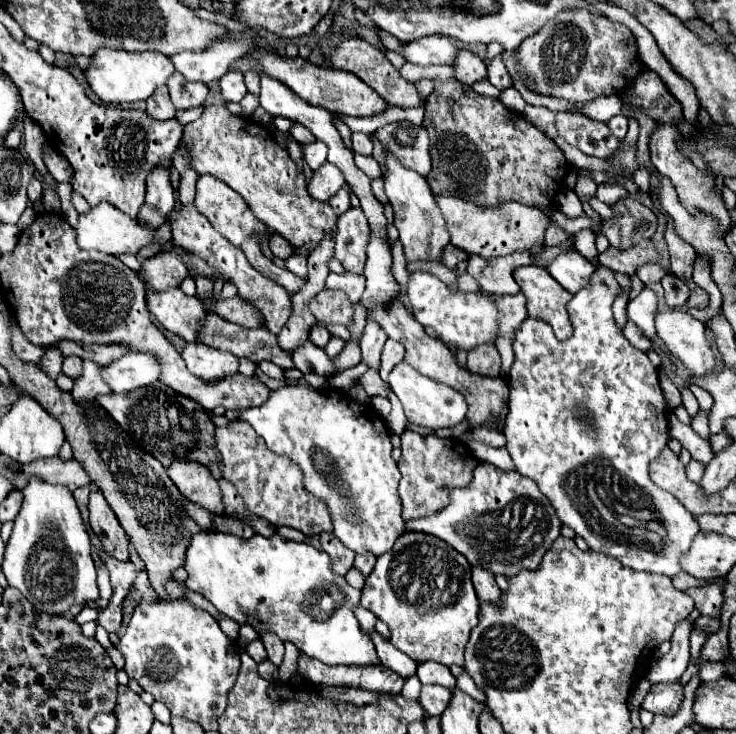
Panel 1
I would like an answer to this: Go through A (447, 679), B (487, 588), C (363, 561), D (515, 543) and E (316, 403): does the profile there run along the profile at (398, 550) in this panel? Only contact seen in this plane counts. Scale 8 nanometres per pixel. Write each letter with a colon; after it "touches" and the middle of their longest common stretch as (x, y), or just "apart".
A: touches (434, 660)
B: touches (473, 585)
C: touches (373, 568)
D: touches (445, 542)
E: touches (392, 546)

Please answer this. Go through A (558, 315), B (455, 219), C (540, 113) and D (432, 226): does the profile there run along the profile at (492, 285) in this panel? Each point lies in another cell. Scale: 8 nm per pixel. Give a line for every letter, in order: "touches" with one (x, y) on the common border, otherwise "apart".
A: touches (515, 279)
B: touches (498, 256)
C: apart
D: apart

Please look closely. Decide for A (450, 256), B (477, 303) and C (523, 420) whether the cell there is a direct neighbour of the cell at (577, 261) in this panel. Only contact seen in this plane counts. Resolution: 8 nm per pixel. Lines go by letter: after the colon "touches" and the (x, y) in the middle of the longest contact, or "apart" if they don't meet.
A: apart
B: apart
C: touches (587, 285)

